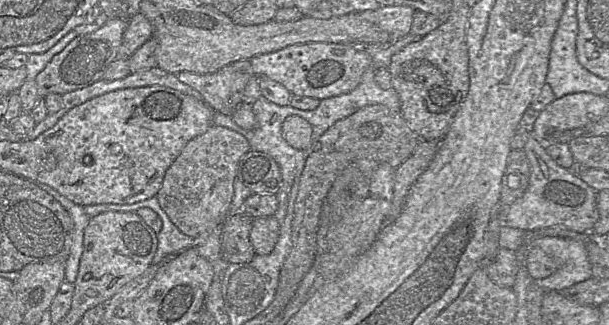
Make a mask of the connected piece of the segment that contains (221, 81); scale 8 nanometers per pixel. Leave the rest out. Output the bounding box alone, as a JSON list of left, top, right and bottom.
[178,60,255,116]

